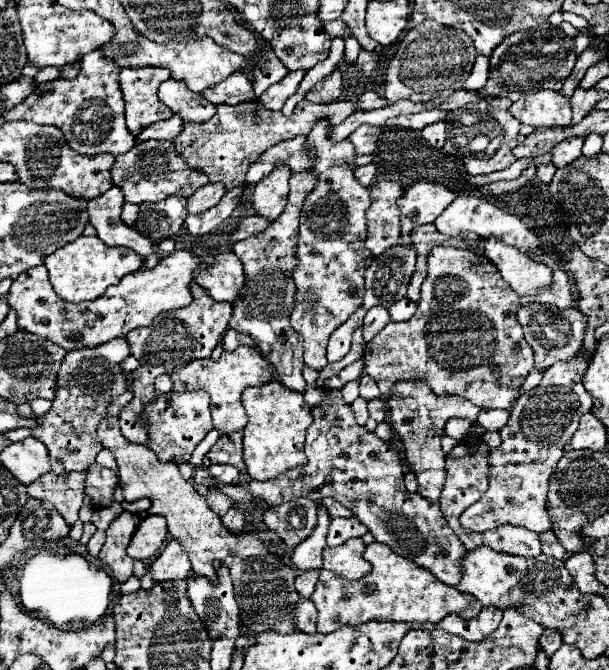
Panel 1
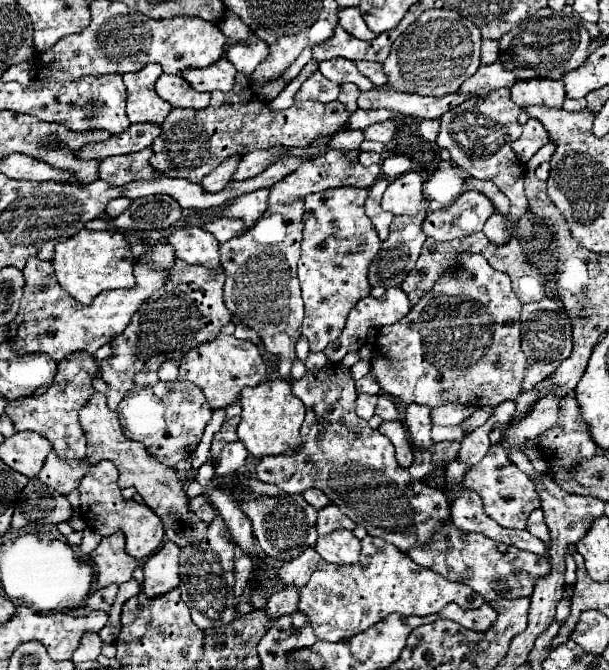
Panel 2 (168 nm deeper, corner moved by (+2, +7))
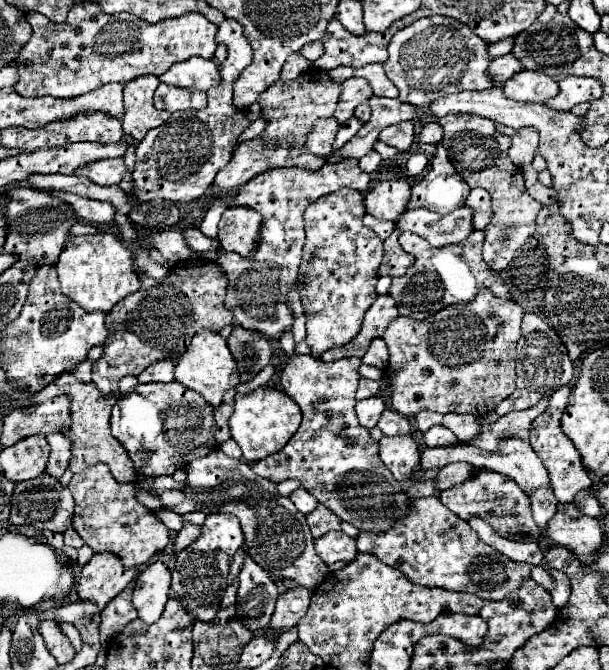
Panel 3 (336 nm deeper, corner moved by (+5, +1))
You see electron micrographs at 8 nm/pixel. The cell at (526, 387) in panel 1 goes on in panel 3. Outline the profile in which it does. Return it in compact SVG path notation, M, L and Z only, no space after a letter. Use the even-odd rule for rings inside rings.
M452 462L452 464L444 466L444 468L438 472L436 480L434 480L436 490L442 492L442 490L448 490L448 488L452 488L452 486L456 486L456 484L468 480L468 478L470 478L470 468L472 468L472 466L466 464L466 462Z

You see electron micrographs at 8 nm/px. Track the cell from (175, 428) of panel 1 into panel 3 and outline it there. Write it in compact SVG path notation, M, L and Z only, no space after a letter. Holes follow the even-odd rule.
M148 382L148 384L138 384L134 392L128 396L120 396L116 406L112 408L112 418L110 418L110 428L112 436L126 448L128 456L132 458L134 470L138 476L144 478L156 478L162 474L172 476L178 468L186 468L188 462L194 458L206 456L216 448L216 424L214 424L214 408L208 406L208 402L194 390L186 388L180 382Z

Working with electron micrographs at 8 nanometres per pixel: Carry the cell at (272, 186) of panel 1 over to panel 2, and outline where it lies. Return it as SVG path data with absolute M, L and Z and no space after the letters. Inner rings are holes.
M259 188L259 190L255 190L255 192L249 192L249 194L243 194L243 196L239 196L239 198L235 198L233 202L231 202L231 206L227 206L225 210L223 210L223 216L227 216L227 218L241 218L243 222L245 222L245 228L241 230L241 232L245 232L245 230L249 230L261 216L263 216L263 212L267 210L267 200L269 200L269 188Z

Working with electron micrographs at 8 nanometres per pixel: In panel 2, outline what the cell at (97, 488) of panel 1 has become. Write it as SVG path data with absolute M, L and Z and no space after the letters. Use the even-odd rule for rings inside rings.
M101 460L85 474L85 478L79 484L79 494L81 494L79 512L81 512L81 518L85 518L87 526L99 530L101 536L109 536L117 530L123 530L127 538L129 556L143 560L161 546L165 532L163 532L163 524L159 516L151 512L151 508L147 508L145 504L139 504L135 500L125 500L121 496L121 488L117 486L117 468L109 460Z

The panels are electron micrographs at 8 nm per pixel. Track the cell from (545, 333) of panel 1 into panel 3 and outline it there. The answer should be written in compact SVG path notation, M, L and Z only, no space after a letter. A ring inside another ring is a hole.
M528 312L522 318L522 338L518 340L518 360L516 360L516 372L518 372L518 388L516 392L498 404L496 412L498 416L504 416L514 410L526 410L538 404L544 398L550 398L560 386L570 384L574 378L574 366L568 358L566 346L562 344L560 336L554 334L548 320L544 316Z

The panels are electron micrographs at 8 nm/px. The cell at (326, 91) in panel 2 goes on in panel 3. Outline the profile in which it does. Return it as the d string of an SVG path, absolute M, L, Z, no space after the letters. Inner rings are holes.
M312 68L304 74L300 74L300 78L294 78L290 82L282 82L282 80L274 82L258 98L262 116L266 118L264 134L260 134L236 148L228 166L224 166L224 170L220 170L216 174L212 192L220 192L220 190L226 192L226 190L238 188L238 186L246 184L248 180L252 180L254 176L268 172L272 168L298 166L304 170L320 170L326 164L326 158L304 150L304 142L318 118L332 116L332 112L338 104L340 92L342 92L342 84L332 82L332 78L328 78L328 72L322 72L318 68Z

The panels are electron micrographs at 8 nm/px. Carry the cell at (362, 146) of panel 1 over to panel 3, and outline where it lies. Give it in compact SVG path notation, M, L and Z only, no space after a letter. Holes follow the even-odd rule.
M400 122L394 126L388 126L380 132L380 140L388 146L394 146L398 150L408 150L414 140L414 124L412 122Z

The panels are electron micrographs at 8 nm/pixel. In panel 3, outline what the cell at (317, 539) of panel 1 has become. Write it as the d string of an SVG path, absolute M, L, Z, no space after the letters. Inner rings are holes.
M298 586L294 590L286 590L276 602L276 612L272 614L272 622L266 628L266 636L294 628L296 622L304 618L304 614L308 612L308 606L310 606L308 588Z

